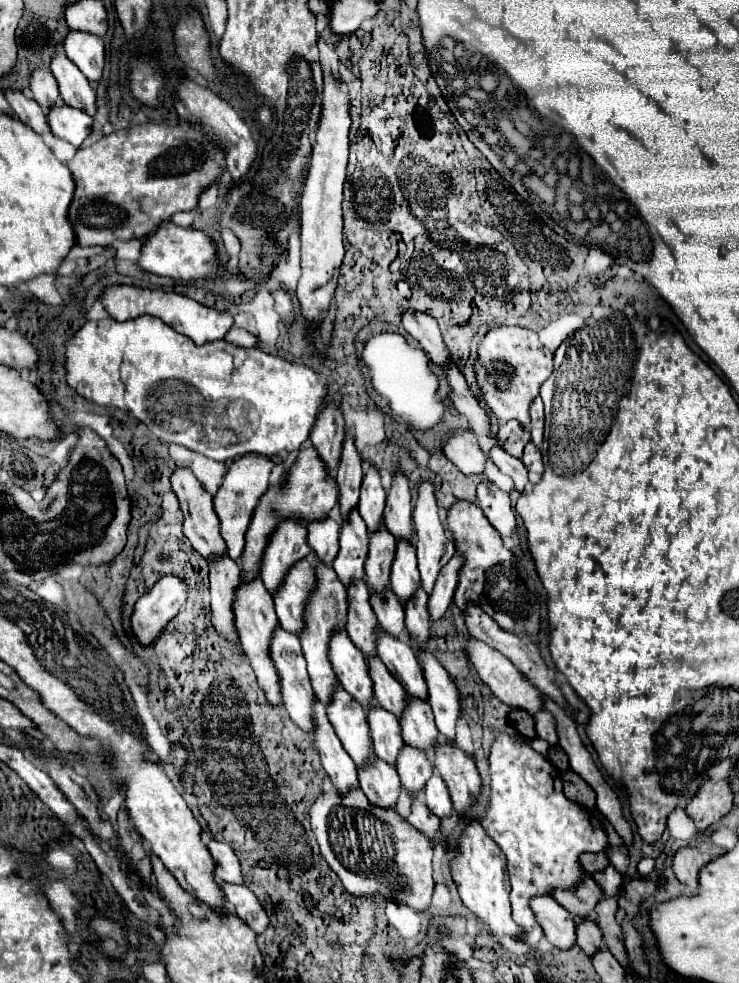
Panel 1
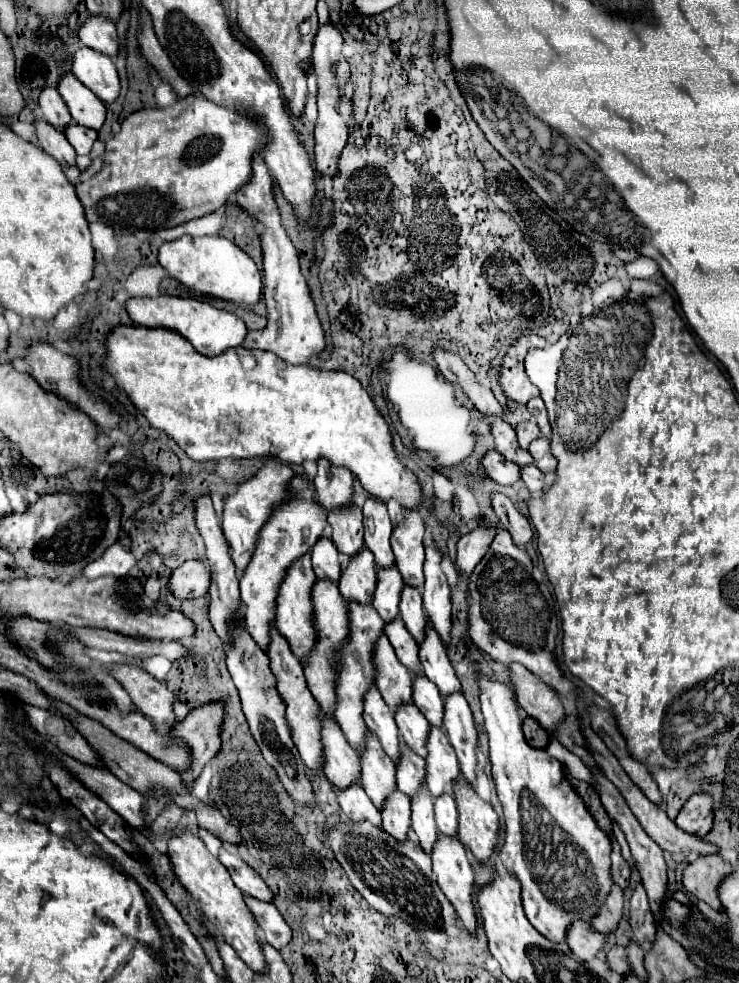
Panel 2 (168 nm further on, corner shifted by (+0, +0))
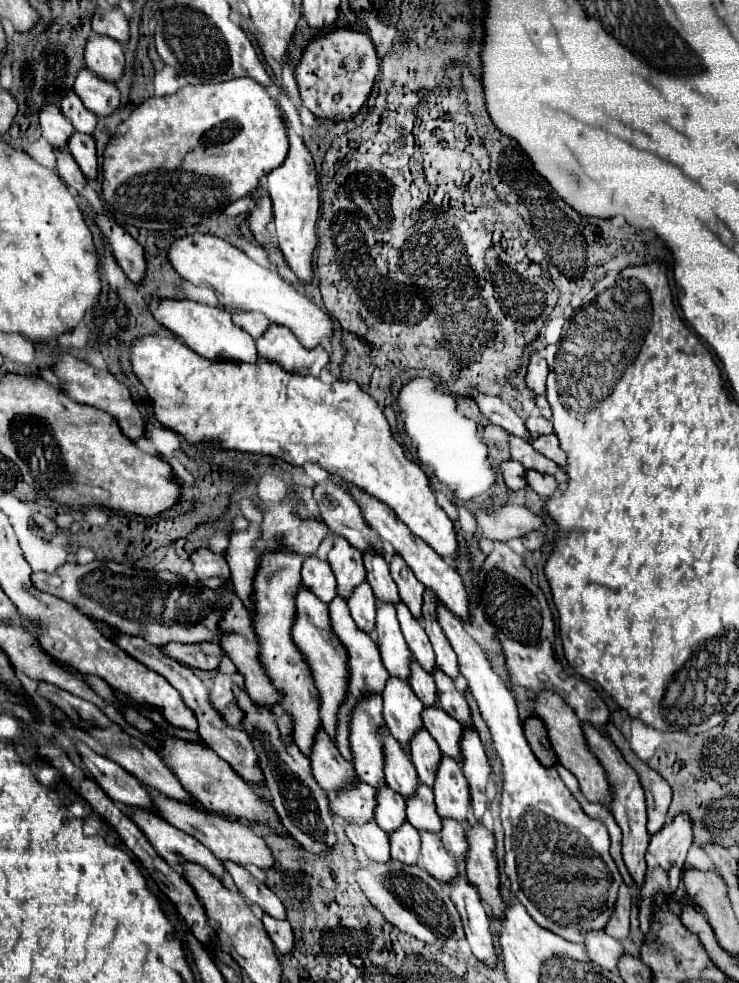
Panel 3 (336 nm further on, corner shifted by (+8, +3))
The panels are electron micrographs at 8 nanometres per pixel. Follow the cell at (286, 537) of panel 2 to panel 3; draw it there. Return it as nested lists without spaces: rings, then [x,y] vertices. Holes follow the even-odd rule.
[[[277,545],[273,551],[265,551],[259,557],[259,567],[253,579],[253,595],[251,595],[251,619],[253,629],[259,643],[259,661],[271,679],[273,687],[283,693],[281,701],[277,703],[277,709],[281,709],[285,715],[291,717],[293,723],[293,739],[299,745],[299,749],[309,757],[311,751],[311,737],[315,735],[315,727],[319,727],[319,693],[311,685],[311,675],[307,673],[307,665],[303,663],[303,657],[295,651],[295,645],[291,643],[291,623],[295,617],[293,599],[297,585],[301,581],[301,563],[303,557],[295,551],[289,551],[283,545]],[[309,717],[313,719],[313,731],[309,731]]]

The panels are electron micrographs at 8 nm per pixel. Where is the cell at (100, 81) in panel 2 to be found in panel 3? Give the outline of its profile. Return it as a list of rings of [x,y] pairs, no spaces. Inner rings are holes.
[[[83,67],[73,85],[75,93],[81,97],[83,105],[97,113],[99,117],[111,115],[119,107],[119,89],[113,81],[107,81],[87,67]]]

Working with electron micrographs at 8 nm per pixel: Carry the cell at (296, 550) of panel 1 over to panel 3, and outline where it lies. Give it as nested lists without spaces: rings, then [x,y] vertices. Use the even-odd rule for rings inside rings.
[[[299,583],[297,593],[295,593],[295,621],[291,629],[291,637],[299,653],[303,655],[303,661],[307,663],[313,683],[319,691],[319,715],[325,731],[333,739],[335,735],[335,715],[345,699],[345,687],[347,687],[347,651],[339,643],[339,639],[331,631],[331,621],[327,613],[327,603],[317,599],[309,587]]]

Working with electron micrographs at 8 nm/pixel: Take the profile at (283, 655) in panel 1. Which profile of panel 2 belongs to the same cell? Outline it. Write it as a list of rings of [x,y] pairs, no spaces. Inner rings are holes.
[[[323,716],[323,774],[335,790],[345,790],[347,786],[361,784],[359,754],[349,746],[347,738],[339,730],[339,724]]]

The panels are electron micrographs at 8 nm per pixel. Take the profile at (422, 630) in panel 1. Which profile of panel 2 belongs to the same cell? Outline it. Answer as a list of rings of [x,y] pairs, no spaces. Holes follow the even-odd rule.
[[[427,628],[425,642],[419,648],[419,658],[425,676],[439,688],[443,698],[447,698],[453,692],[461,692],[461,682],[455,676],[455,670],[447,658],[447,650],[439,642],[439,636],[433,628]]]

